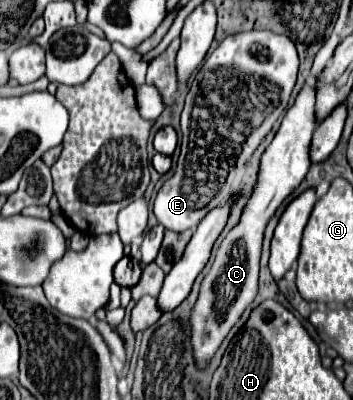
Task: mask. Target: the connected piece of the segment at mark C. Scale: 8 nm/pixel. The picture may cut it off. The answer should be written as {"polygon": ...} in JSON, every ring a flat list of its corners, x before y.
{"polygon":[[315,80,311,84,305,84,301,92,295,98,295,104,287,110,273,142,265,150,261,158,261,170,259,180,255,186,255,192,251,200,247,202,241,222,227,234,227,238,221,242,215,262,205,276,199,292,199,300,191,314,191,346,195,352,197,364,205,366,231,326,241,318,243,310,253,302,257,296,257,278,259,278,259,256,261,256,261,242,263,242,263,230,267,226,267,220,275,214,279,204,301,184,309,170,309,148,311,138,317,128,315,120]]}

